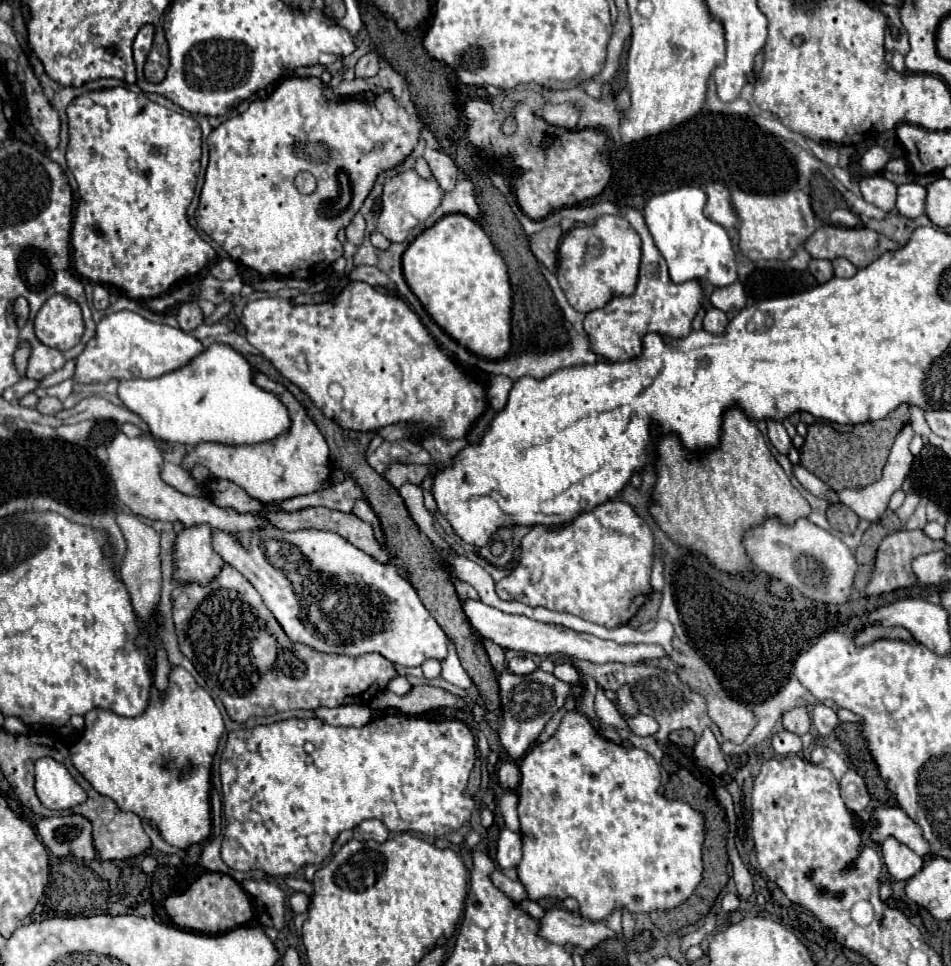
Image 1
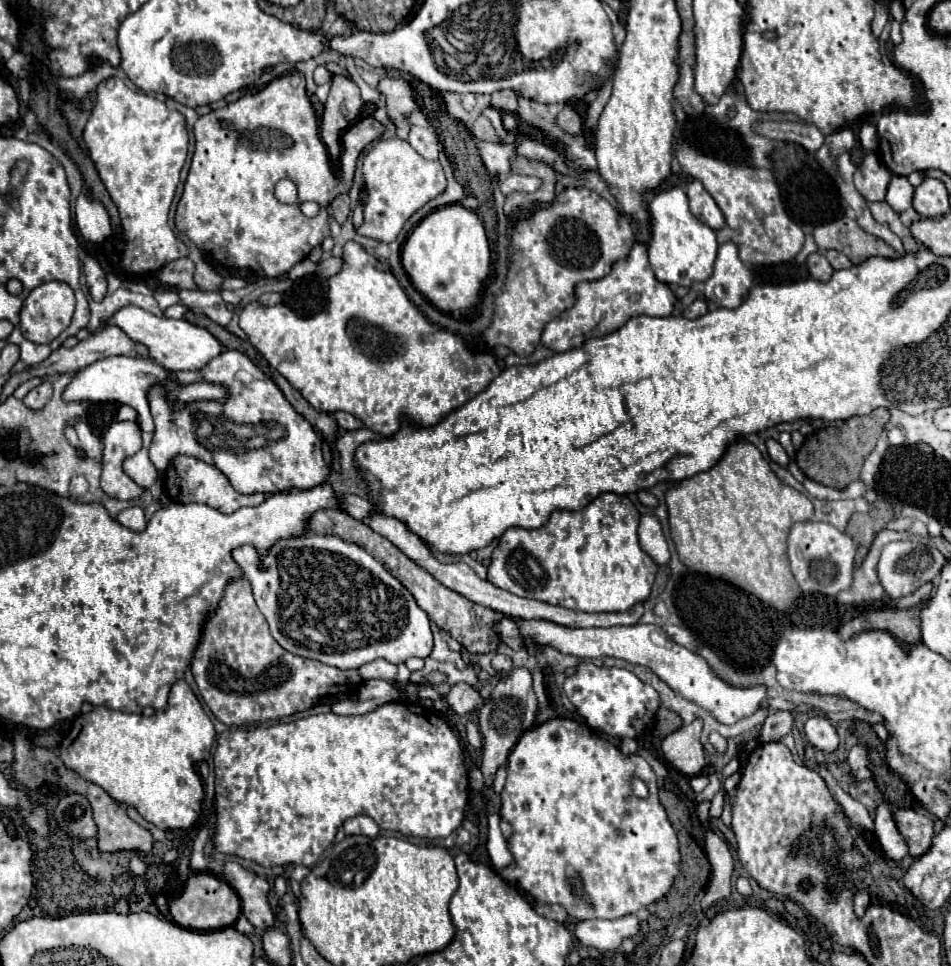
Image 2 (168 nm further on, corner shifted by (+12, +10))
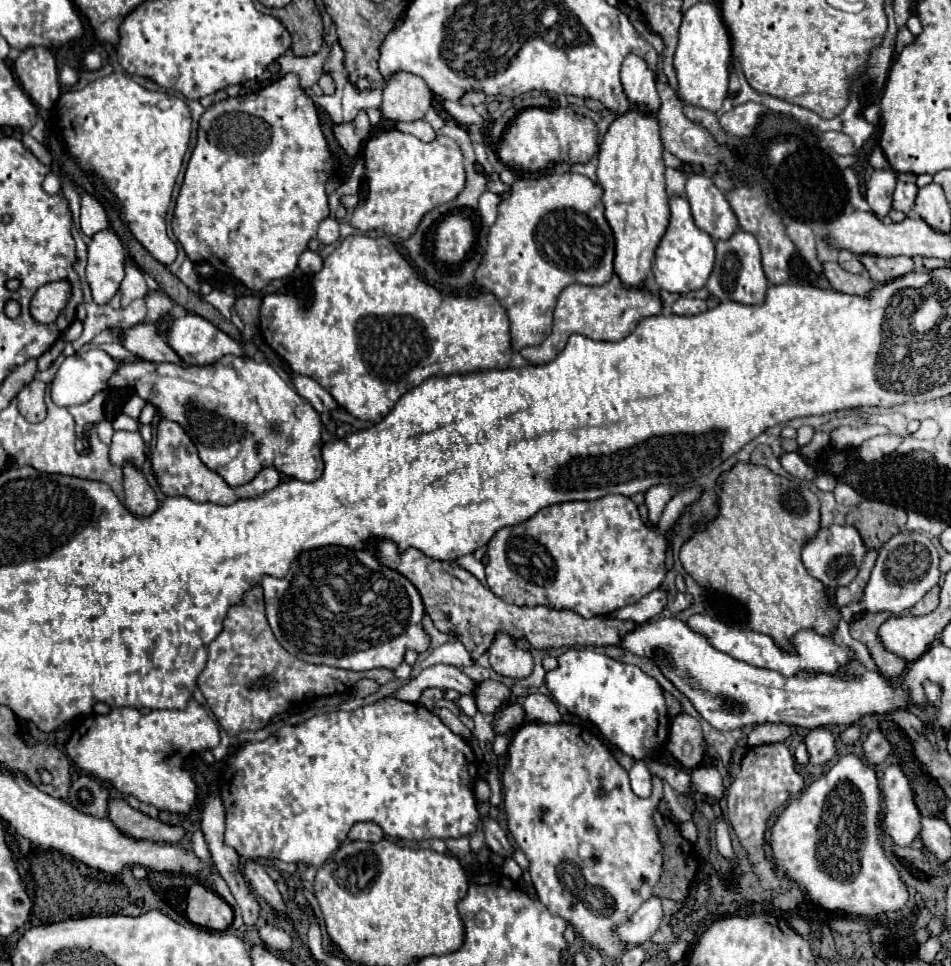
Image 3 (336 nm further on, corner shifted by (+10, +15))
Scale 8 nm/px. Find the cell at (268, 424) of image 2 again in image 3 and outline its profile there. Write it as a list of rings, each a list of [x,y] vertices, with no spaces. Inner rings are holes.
[[[224,356],[212,366],[180,366],[180,364],[154,364],[146,360],[122,362],[108,378],[110,390],[124,388],[130,382],[140,398],[152,402],[160,416],[178,422],[194,440],[200,460],[232,488],[248,484],[262,466],[274,466],[278,472],[298,480],[318,480],[322,476],[322,438],[320,438],[320,414],[296,394],[296,390],[278,376],[278,372],[266,362],[254,362],[252,358]]]

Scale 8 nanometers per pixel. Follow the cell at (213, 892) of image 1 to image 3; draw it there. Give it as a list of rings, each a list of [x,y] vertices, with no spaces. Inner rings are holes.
[[[196,882],[188,892],[186,916],[196,926],[224,932],[230,928],[234,912],[216,892],[212,892],[204,884]]]

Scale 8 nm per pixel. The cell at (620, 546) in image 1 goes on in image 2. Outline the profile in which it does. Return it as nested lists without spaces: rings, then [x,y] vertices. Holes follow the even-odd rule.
[[[602,493],[582,511],[552,513],[550,521],[540,529],[510,527],[498,539],[498,547],[492,553],[492,563],[488,567],[488,581],[518,597],[538,599],[566,609],[576,609],[586,613],[628,611],[634,603],[642,603],[648,599],[658,569],[654,561],[640,549],[636,533],[638,523],[640,523],[640,513],[626,495]]]

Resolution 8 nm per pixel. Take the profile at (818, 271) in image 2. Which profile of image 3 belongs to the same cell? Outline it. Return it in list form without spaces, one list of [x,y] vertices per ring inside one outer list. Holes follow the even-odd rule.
[[[826,262],[824,264],[824,276],[830,282],[830,286],[838,292],[844,294],[856,294],[856,296],[868,296],[874,290],[874,280],[870,280],[868,276],[858,276],[858,274],[850,274],[846,270],[842,270],[838,264],[834,262]]]

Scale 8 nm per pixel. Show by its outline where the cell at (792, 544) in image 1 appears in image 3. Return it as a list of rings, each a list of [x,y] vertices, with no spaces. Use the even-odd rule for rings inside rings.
[[[834,524],[830,528],[822,528],[816,534],[816,538],[810,540],[802,548],[802,562],[804,562],[806,570],[810,572],[810,576],[818,578],[828,588],[838,588],[838,586],[850,584],[854,580],[866,552],[868,550],[862,542],[862,536],[858,534],[858,530],[854,526],[836,526]]]

